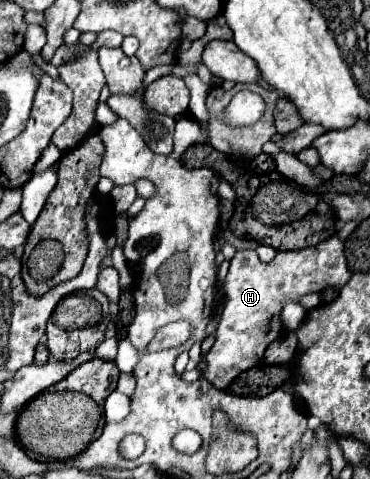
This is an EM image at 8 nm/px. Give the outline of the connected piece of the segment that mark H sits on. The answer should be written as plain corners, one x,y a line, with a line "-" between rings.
334,235
316,247
300,251
278,251
272,263
262,263
256,251
238,251
230,261
230,271
224,279
226,303
214,345
206,355
204,379
216,387
226,387
236,375
252,369
264,355
264,349
284,331
280,323
280,301
300,301
302,295
320,293
328,285
342,287
350,279
344,257
344,243

